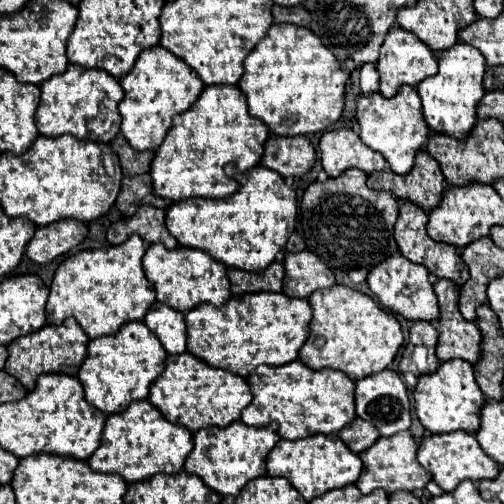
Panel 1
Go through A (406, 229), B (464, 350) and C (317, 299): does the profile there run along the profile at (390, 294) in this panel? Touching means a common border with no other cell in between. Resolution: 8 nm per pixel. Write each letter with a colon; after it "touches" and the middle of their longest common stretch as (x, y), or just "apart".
A: touches (414, 262)
B: touches (438, 303)
C: touches (382, 306)

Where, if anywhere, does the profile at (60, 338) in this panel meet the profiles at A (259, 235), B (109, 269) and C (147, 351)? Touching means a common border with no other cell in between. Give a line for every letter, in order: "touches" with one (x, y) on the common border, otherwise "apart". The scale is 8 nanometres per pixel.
A: apart
B: touches (76, 321)
C: touches (84, 358)

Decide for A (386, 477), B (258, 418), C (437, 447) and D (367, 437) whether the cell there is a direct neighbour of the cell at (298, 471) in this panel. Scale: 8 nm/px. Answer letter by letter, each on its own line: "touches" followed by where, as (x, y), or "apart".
A: touches (362, 468)
B: touches (308, 436)
C: apart
D: touches (347, 445)

